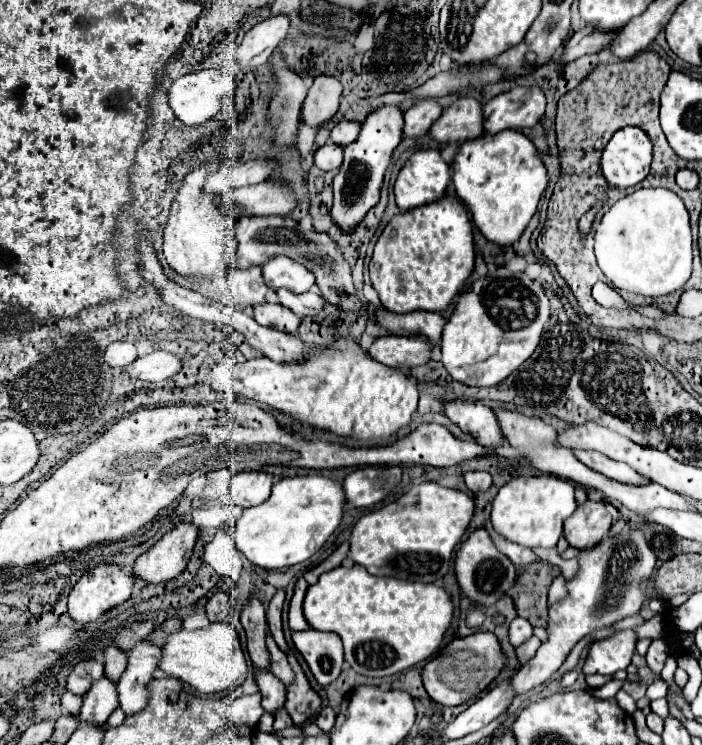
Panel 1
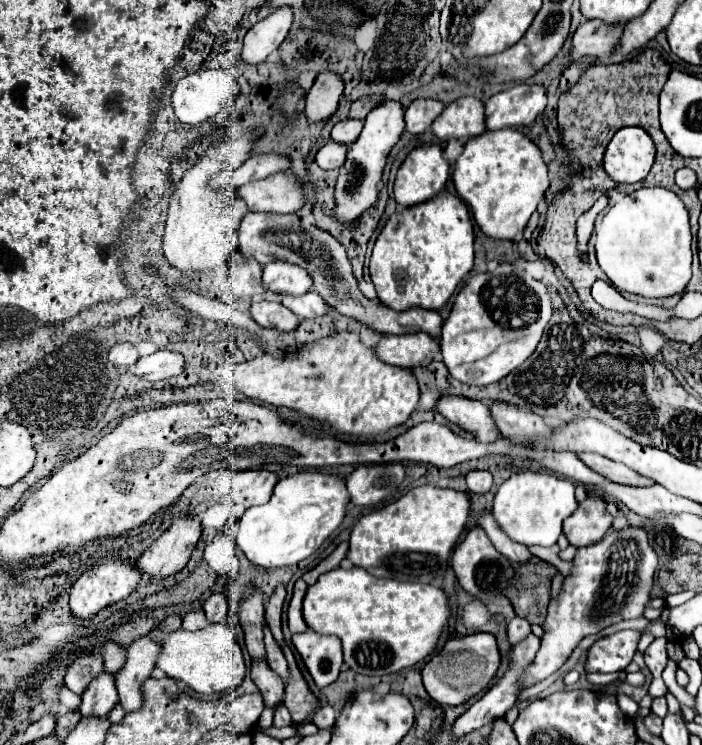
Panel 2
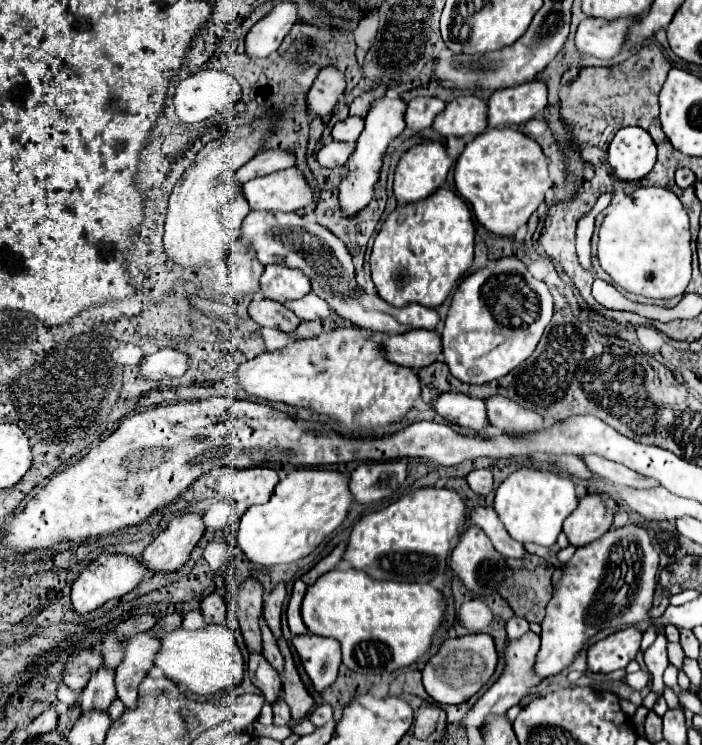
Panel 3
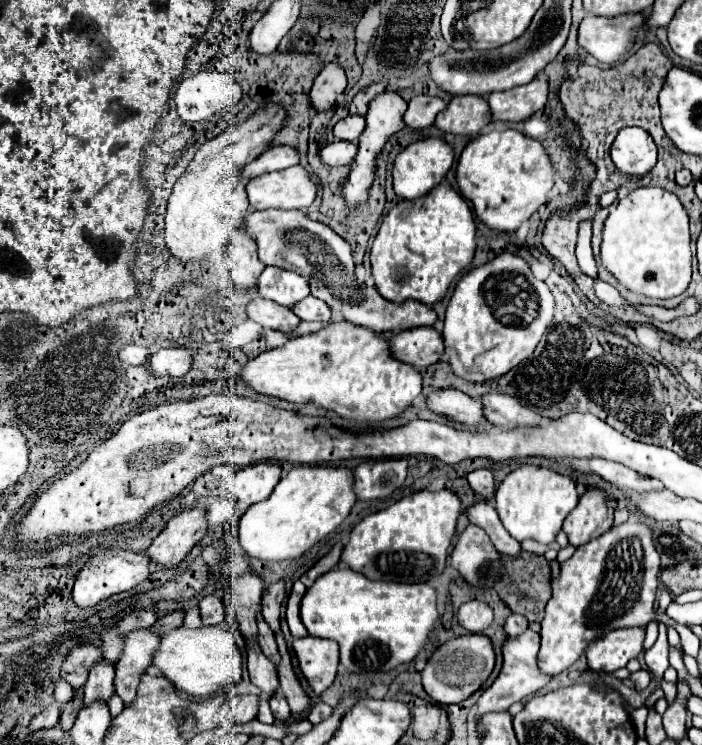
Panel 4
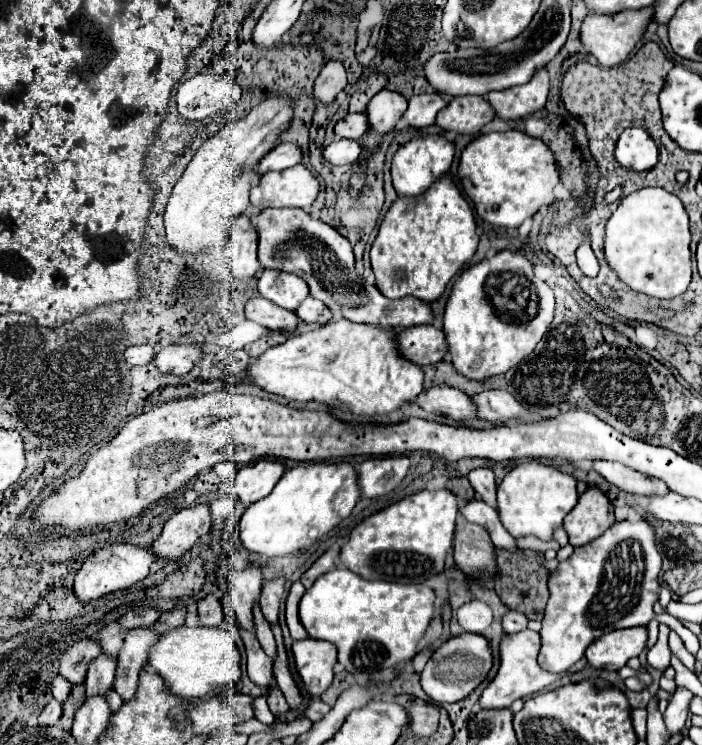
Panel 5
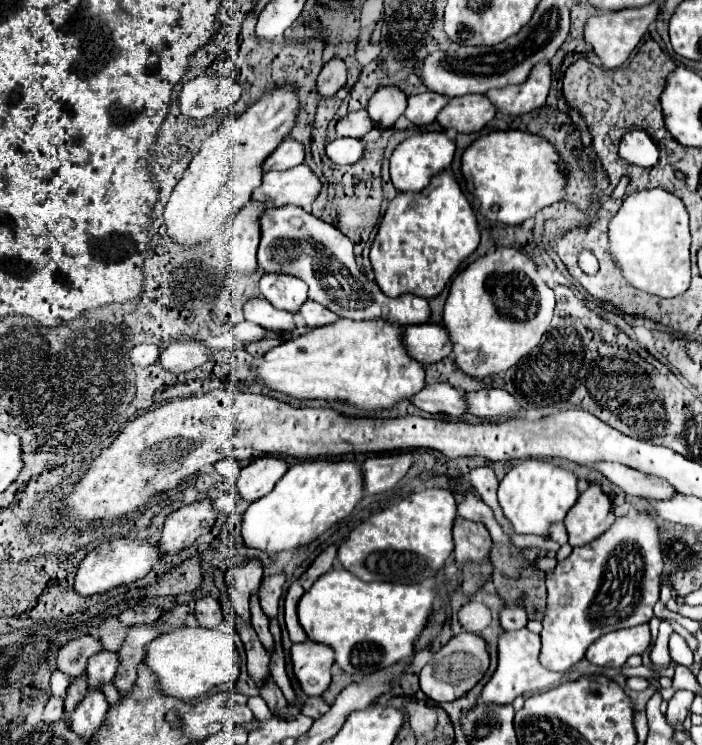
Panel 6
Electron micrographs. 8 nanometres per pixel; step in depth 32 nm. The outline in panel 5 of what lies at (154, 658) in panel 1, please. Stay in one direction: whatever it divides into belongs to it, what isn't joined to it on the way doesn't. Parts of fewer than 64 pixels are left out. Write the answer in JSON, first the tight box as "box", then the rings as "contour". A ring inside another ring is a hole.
{"box":[114,628,158,700],"contour":[[[134,628],[126,632],[114,678],[114,690],[122,696],[122,700],[132,700],[138,686],[138,674],[148,664],[150,650],[156,642],[158,634],[152,632],[152,628]]]}

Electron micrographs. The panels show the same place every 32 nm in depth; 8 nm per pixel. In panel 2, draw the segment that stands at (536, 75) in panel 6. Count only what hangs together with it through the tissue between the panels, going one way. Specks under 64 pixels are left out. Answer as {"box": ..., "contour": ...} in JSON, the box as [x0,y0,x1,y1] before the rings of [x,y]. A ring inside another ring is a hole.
{"box":[486,84,546,130],"contour":[[[518,84],[494,94],[486,102],[486,128],[502,130],[510,126],[530,126],[546,108],[546,92],[538,84]]]}

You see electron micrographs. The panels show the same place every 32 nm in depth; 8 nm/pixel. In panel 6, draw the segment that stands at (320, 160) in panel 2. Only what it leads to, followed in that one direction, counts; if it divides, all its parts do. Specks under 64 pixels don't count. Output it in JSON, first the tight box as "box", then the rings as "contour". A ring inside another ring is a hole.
{"box":[326,138,364,164],"contour":[[[336,138],[326,146],[326,156],[334,164],[354,164],[364,154],[364,142],[356,138]]]}

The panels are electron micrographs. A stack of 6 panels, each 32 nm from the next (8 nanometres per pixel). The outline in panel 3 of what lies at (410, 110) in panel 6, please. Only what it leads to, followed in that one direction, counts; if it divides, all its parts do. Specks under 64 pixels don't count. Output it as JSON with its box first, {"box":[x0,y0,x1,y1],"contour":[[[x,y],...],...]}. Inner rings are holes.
{"box":[406,98,444,132],"contour":[[[414,98],[406,110],[406,128],[412,132],[422,132],[434,118],[444,110],[444,102],[438,98]]]}

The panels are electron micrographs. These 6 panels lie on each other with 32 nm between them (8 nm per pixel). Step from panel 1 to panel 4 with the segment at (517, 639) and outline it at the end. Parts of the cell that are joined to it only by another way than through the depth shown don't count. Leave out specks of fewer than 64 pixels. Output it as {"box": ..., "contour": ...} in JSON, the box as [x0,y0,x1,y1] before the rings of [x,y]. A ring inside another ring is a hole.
{"box":[504,614,528,638],"contour":[[[512,614],[512,616],[508,616],[508,620],[506,620],[506,624],[504,624],[504,630],[506,630],[506,634],[508,634],[510,638],[516,638],[516,636],[520,636],[522,632],[528,630],[528,620],[524,620],[524,616]]]}

